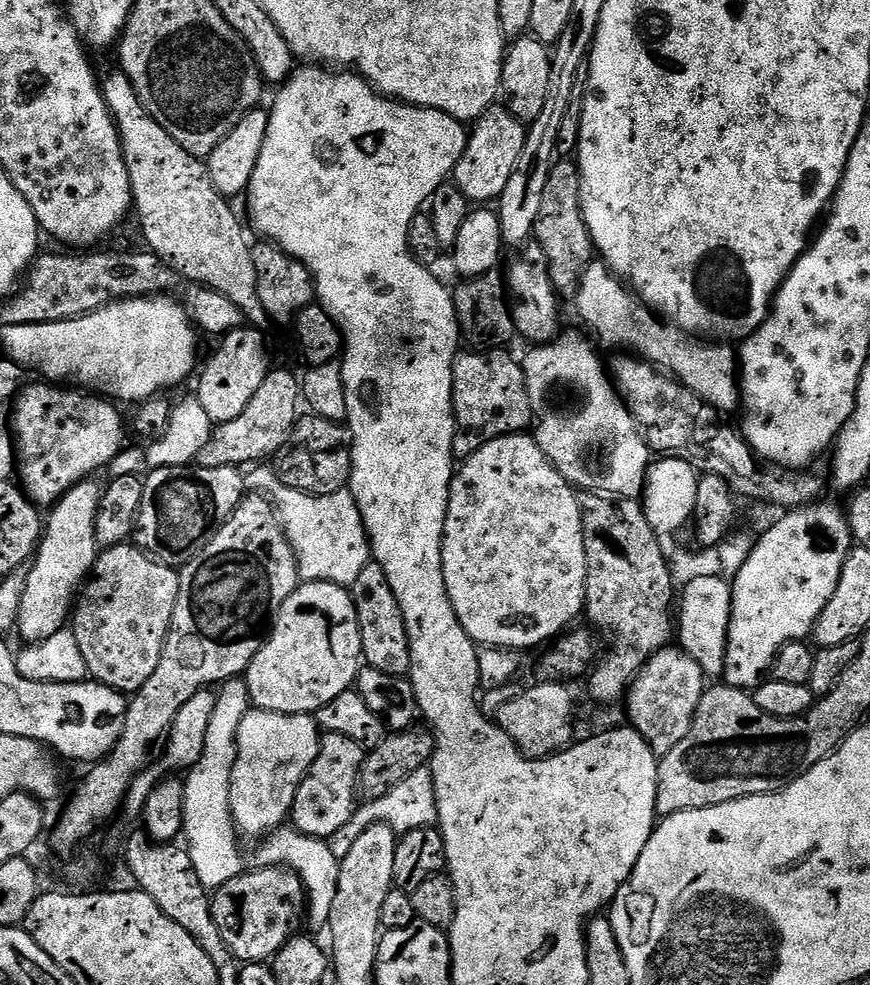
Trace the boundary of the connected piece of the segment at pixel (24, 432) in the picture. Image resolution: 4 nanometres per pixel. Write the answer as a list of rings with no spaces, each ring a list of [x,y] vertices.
[[[36,382],[40,384],[32,384],[21,387],[18,395],[15,397],[12,408],[12,432],[10,431],[11,439],[14,441],[16,449],[16,459],[18,461],[18,476],[20,472],[19,483],[22,485],[22,491],[37,508],[41,510],[48,510],[55,506],[72,488],[78,486],[84,480],[95,477],[96,471],[99,468],[104,468],[120,451],[124,448],[124,420],[120,417],[120,412],[115,408],[115,403],[109,402],[107,399],[101,398],[96,394],[85,394],[80,390],[73,390],[68,386],[57,386],[51,382]]]

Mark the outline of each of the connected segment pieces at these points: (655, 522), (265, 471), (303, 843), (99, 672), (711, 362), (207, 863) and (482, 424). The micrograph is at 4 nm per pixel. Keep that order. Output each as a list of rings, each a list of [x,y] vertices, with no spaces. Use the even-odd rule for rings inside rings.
[[[661,457],[648,467],[644,479],[644,490],[640,495],[641,507],[644,509],[647,521],[654,530],[654,536],[658,539],[662,556],[668,567],[673,569],[673,579],[679,585],[686,585],[695,578],[705,576],[716,577],[722,574],[721,558],[718,547],[697,549],[697,554],[685,552],[680,547],[676,534],[684,523],[693,519],[697,504],[697,490],[700,485],[700,476],[696,468],[688,462],[672,457]]]
[[[256,466],[249,472],[252,473],[244,476],[244,487],[266,493],[296,556],[296,569],[300,572],[301,581],[325,580],[345,586],[354,583],[370,562],[370,549],[364,519],[351,491],[312,496],[282,484],[275,467]]]
[[[291,826],[281,827],[275,832],[269,832],[259,841],[260,849],[256,852],[257,865],[266,868],[282,868],[295,872],[300,881],[304,883],[306,893],[306,920],[314,927],[323,929],[330,918],[330,906],[334,906],[334,894],[338,894],[338,874],[340,873],[340,861],[330,854],[330,846],[327,840],[315,840],[312,836],[303,836]]]
[[[131,543],[119,544],[113,548],[105,548],[97,555],[96,564],[92,567],[92,574],[88,577],[86,583],[79,589],[78,599],[75,601],[70,617],[70,627],[74,638],[78,638],[78,650],[82,650],[82,658],[86,658],[86,666],[88,667],[88,676],[95,683],[105,684],[107,688],[113,688],[115,692],[123,692],[125,694],[135,694],[142,686],[146,686],[146,682],[150,678],[150,674],[154,674],[154,670],[158,670],[158,662],[162,662],[162,650],[164,643],[168,637],[168,633],[172,630],[172,619],[174,618],[174,602],[178,602],[178,586],[180,585],[179,571],[173,565],[163,564],[160,560],[142,551],[140,548],[133,546]]]
[[[593,262],[584,269],[580,277],[580,291],[574,303],[580,307],[581,318],[592,327],[593,334],[602,343],[656,365],[721,414],[732,412],[735,408],[737,411],[741,407],[737,353],[733,349],[731,352],[728,349],[731,347],[724,342],[713,343],[710,345],[713,348],[693,346],[693,341],[687,340],[657,316],[633,289],[609,270],[607,264]]]
[[[241,677],[227,680],[221,684],[216,695],[214,715],[210,727],[206,729],[206,746],[202,758],[187,773],[184,780],[184,830],[183,839],[202,878],[202,886],[209,890],[220,888],[230,878],[245,871],[244,856],[240,853],[241,841],[238,839],[236,823],[232,821],[230,810],[230,778],[232,763],[236,757],[236,735],[242,718],[251,709],[248,696],[248,683]],[[237,840],[237,841],[236,841]]]
[[[494,348],[491,350],[464,350],[457,355],[454,366],[452,367],[452,409],[456,415],[456,433],[454,434],[454,442],[452,443],[452,455],[457,461],[463,462],[469,456],[473,456],[486,442],[497,440],[500,436],[518,436],[527,433],[533,427],[534,415],[532,416],[532,404],[534,404],[534,397],[528,392],[526,386],[526,378],[524,377],[524,369],[519,359],[508,353],[504,348]]]

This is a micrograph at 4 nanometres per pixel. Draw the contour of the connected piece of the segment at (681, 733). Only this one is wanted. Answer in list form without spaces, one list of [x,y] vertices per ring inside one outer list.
[[[669,646],[656,652],[640,669],[626,694],[631,727],[656,755],[669,753],[690,732],[705,687],[705,674],[684,651]]]

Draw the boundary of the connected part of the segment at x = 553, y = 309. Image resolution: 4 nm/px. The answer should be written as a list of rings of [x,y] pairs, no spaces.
[[[529,242],[513,256],[516,257],[513,258],[512,265],[509,266],[508,272],[506,271],[506,287],[509,297],[514,301],[512,304],[512,317],[516,323],[516,336],[519,337],[519,339],[529,340],[529,345],[532,346],[547,344],[549,340],[556,339],[558,333],[561,331],[559,320],[560,303],[562,303],[562,300],[557,293],[554,282],[550,282],[546,254],[540,244]]]

